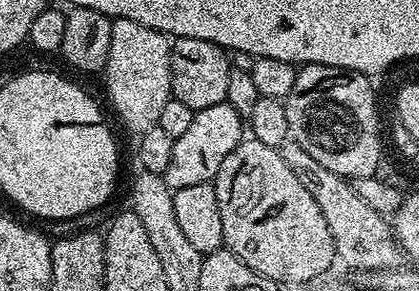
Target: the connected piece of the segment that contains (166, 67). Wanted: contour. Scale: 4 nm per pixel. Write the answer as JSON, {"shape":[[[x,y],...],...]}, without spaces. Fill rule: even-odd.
{"shape":[[[114,18],[109,35],[109,59],[101,80],[107,84],[107,97],[117,116],[135,135],[156,128],[165,103],[171,96],[171,43],[172,38],[153,27],[133,23],[133,19]]]}

